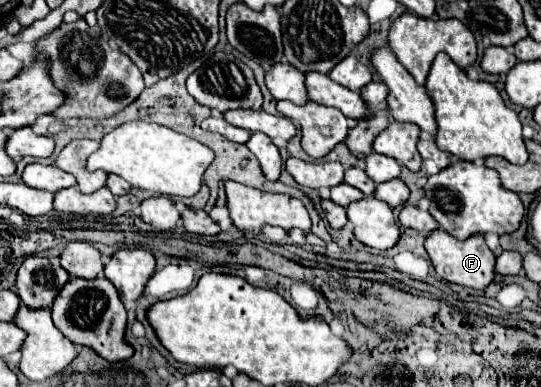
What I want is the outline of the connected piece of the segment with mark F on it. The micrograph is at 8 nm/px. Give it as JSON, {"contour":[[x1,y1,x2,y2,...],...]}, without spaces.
{"contour":[[437,230,437,232,431,232,427,236,425,248,429,252,429,258,431,258,437,274,445,282,461,284,461,286,475,288,475,290,485,290,495,278,495,254,487,248,485,238,481,234,475,234,475,236,461,242,461,240,453,238,451,234]]}

